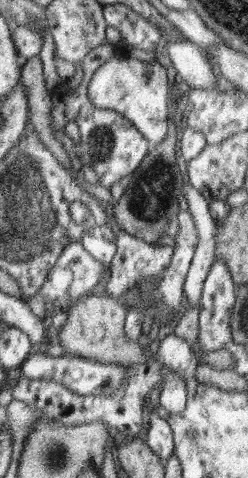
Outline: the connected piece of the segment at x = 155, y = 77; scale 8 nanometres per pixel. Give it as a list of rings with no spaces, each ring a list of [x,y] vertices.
[[[116,46],[116,54],[112,59],[108,59],[104,65],[100,66],[93,74],[90,84],[88,84],[88,98],[92,101],[92,105],[100,110],[115,110],[126,117],[137,129],[144,135],[150,146],[156,146],[164,140],[170,129],[170,78],[169,71],[164,69],[158,62],[144,62],[132,59],[128,56],[127,51]]]

